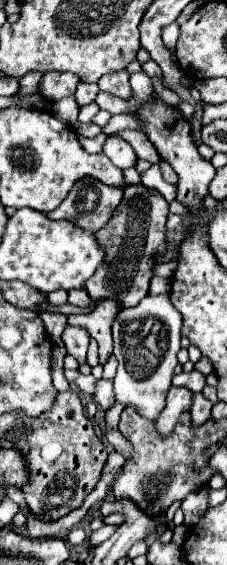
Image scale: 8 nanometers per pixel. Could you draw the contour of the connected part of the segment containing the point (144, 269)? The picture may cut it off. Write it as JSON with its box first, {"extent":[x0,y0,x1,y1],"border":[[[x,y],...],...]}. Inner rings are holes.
{"extent":[85,184,169,308],"border":[[[143,184],[125,186],[125,196],[117,206],[113,218],[97,234],[99,242],[103,242],[105,248],[105,262],[99,266],[95,276],[87,280],[85,286],[93,302],[103,298],[119,298],[125,308],[141,302],[141,298],[149,290],[151,266],[155,264],[155,258],[165,252],[167,212],[169,204],[157,190]]]}

